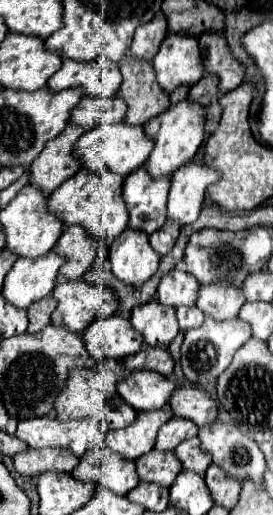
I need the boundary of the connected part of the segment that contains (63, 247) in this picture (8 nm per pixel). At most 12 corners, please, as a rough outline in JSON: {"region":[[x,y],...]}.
{"region":[[68,225],[56,243],[66,257],[60,277],[82,279],[104,243],[82,225]]}

